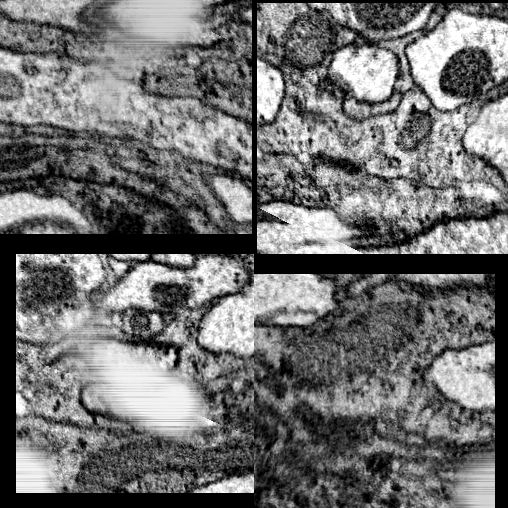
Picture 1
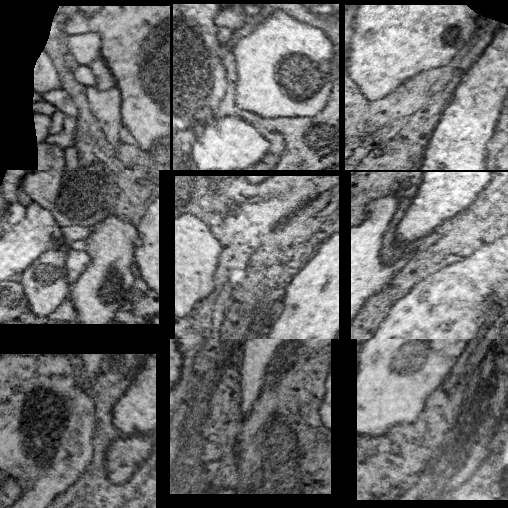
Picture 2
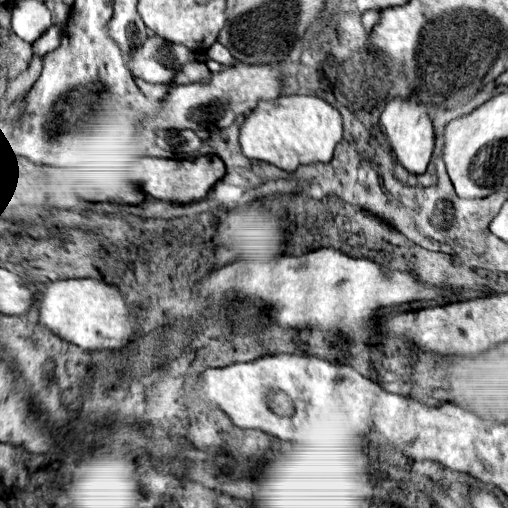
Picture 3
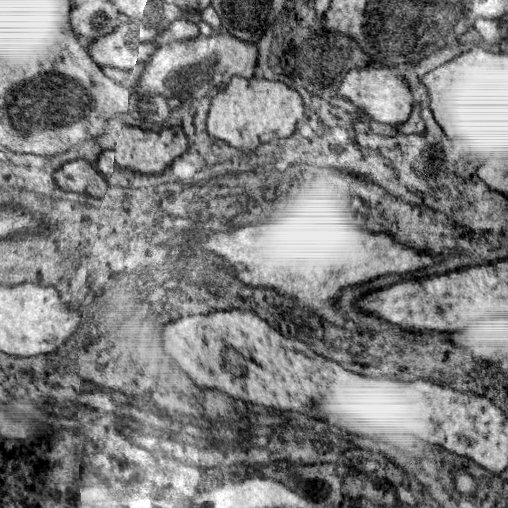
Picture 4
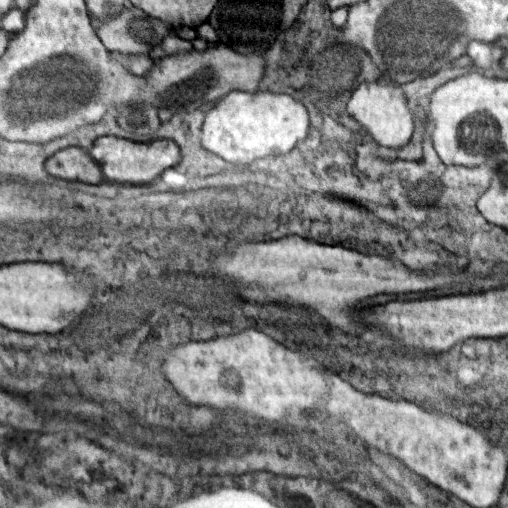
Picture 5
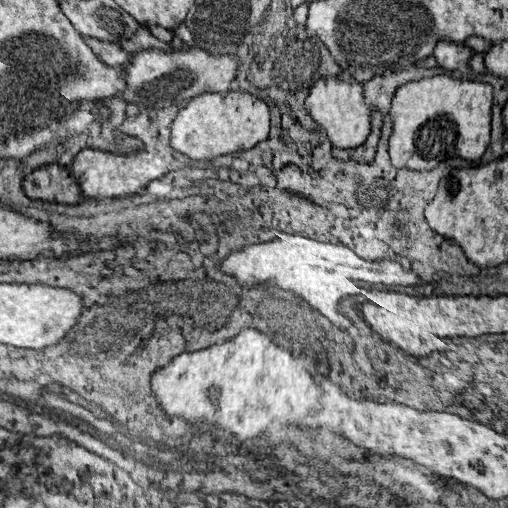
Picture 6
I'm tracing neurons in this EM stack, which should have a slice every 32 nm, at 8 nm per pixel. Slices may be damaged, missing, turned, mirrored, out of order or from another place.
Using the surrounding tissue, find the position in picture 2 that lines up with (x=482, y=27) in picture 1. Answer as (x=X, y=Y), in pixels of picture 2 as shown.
(x=266, y=39)

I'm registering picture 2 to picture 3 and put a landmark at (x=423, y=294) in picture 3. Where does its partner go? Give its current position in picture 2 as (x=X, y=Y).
(x=400, y=193)

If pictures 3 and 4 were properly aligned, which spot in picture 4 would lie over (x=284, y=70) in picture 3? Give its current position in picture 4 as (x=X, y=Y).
(x=258, y=53)

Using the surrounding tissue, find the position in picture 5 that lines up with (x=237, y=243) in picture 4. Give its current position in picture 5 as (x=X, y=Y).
(x=236, y=260)

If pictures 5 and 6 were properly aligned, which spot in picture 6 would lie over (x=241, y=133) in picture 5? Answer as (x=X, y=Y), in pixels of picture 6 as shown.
(x=207, y=132)

